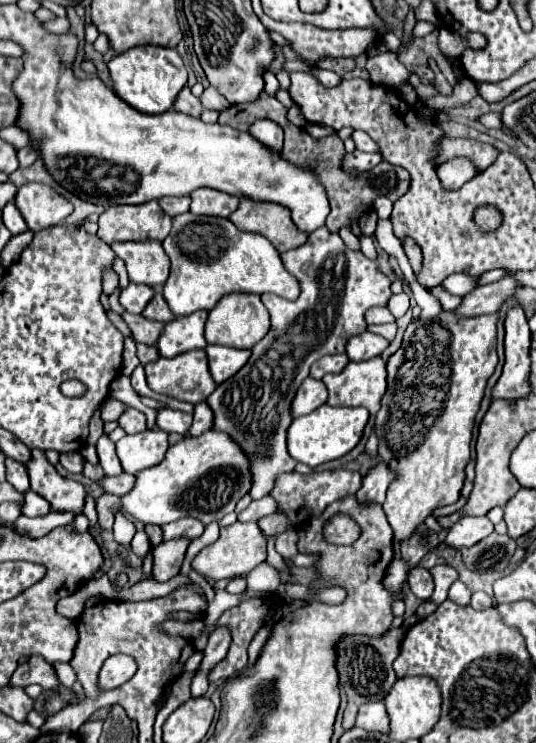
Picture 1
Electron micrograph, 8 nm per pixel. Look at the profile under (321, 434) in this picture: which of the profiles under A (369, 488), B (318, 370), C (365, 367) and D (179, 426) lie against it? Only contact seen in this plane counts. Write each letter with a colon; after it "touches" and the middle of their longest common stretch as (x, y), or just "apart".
A: apart
B: apart
C: touches (349, 406)
D: apart

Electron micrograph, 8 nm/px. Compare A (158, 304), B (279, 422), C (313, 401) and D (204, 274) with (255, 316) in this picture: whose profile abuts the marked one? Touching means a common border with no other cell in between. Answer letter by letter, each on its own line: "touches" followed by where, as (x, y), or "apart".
A: apart
B: touches (269, 321)
C: apart
D: touches (233, 292)

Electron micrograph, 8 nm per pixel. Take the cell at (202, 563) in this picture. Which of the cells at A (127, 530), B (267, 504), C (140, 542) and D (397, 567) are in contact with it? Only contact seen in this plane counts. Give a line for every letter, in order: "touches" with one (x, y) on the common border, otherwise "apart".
A: apart
B: touches (247, 522)
C: apart
D: apart

